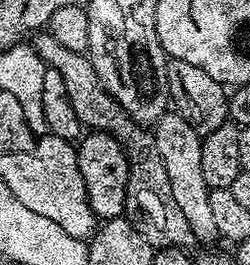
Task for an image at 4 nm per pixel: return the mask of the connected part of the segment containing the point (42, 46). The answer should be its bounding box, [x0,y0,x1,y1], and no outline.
[35,32,194,248]

